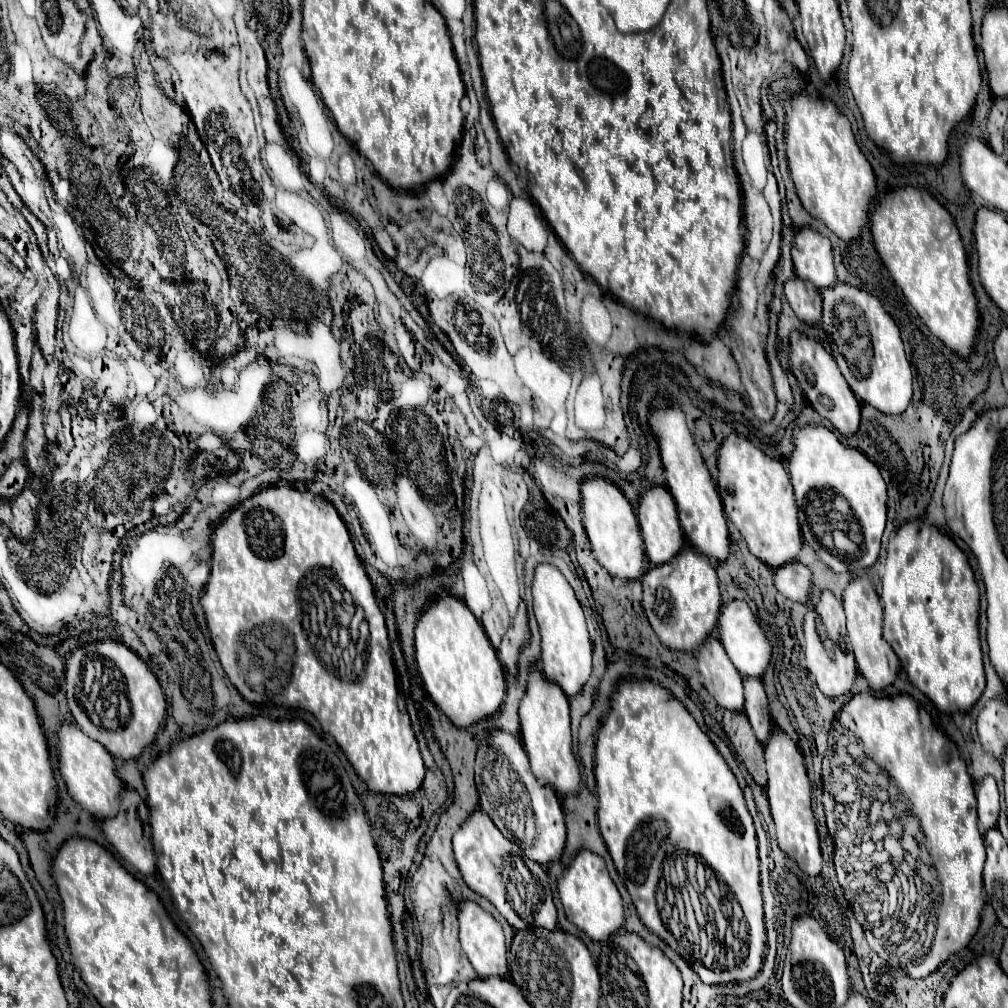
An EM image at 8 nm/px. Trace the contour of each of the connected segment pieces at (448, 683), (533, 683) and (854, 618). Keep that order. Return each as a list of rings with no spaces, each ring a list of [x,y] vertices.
[[[442,592],[420,614],[416,622],[414,650],[424,690],[456,726],[466,728],[502,706],[506,682],[496,650],[478,618],[450,592]]]
[[[532,664],[526,682],[526,694],[520,702],[520,738],[524,750],[530,758],[534,776],[550,784],[560,796],[574,794],[580,790],[580,770],[572,754],[572,734],[570,734],[570,708],[568,698],[562,694],[556,682],[548,680],[542,670]]]
[[[868,576],[852,578],[842,594],[842,602],[844,602],[846,618],[848,618],[848,636],[850,636],[850,644],[854,648],[858,670],[868,680],[872,690],[888,688],[894,682],[900,664],[898,664],[898,656],[894,654],[890,644],[882,638],[882,620],[884,620],[882,614],[884,614],[884,610],[882,610],[880,598],[878,598],[872,582],[868,580]]]

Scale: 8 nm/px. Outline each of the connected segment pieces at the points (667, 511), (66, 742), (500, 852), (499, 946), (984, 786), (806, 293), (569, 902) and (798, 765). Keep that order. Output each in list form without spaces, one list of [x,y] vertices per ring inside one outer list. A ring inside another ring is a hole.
[[[652,486],[638,504],[638,524],[650,564],[674,558],[684,544],[676,506],[664,486]]]
[[[62,722],[58,728],[58,760],[68,794],[86,812],[96,818],[106,818],[106,814],[114,814],[114,810],[118,810],[118,786],[122,786],[122,782],[116,776],[114,758],[100,742],[84,734],[74,722]]]
[[[480,808],[474,810],[456,830],[452,842],[464,882],[476,894],[488,898],[516,930],[528,926],[556,928],[556,906],[552,902],[546,870],[542,870],[542,866],[534,860],[526,858],[526,854],[494,826],[486,812]]]
[[[464,900],[458,906],[458,926],[460,926],[460,944],[462,944],[462,950],[466,952],[470,964],[474,966],[478,976],[482,976],[482,978],[504,976],[506,970],[508,970],[506,968],[508,952],[506,952],[504,930],[500,926],[500,922],[488,910],[484,910],[480,904],[476,904],[472,900],[470,902]]]
[[[984,776],[976,790],[978,798],[978,826],[982,832],[986,832],[990,826],[996,826],[998,812],[1000,812],[1000,802],[998,802],[998,786],[992,776]]]
[[[798,276],[784,282],[784,296],[796,316],[802,322],[816,324],[822,316],[822,298],[820,292],[806,280],[800,280]]]
[[[580,850],[572,858],[570,866],[558,878],[558,894],[560,894],[560,902],[564,906],[566,918],[576,928],[586,932],[592,940],[606,940],[624,922],[622,898],[620,898],[616,884],[610,878],[608,870],[606,870],[604,858],[600,858],[598,854],[594,854],[590,850]]]
[[[774,726],[764,750],[766,750],[766,768],[768,768],[766,796],[770,800],[778,846],[784,854],[794,858],[806,874],[816,876],[822,868],[822,856],[820,856],[816,820],[814,820],[814,812],[810,806],[810,782],[808,782],[804,758],[796,742],[786,732],[782,732],[778,726]]]

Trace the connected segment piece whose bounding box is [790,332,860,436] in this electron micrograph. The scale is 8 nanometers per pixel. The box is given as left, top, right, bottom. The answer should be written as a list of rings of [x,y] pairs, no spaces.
[[[792,332],[790,334],[790,370],[796,376],[800,388],[806,394],[806,400],[812,404],[812,408],[826,420],[834,424],[836,430],[840,430],[844,436],[856,434],[860,426],[860,402],[850,390],[848,382],[840,374],[832,354],[820,344],[810,340],[806,334]]]

